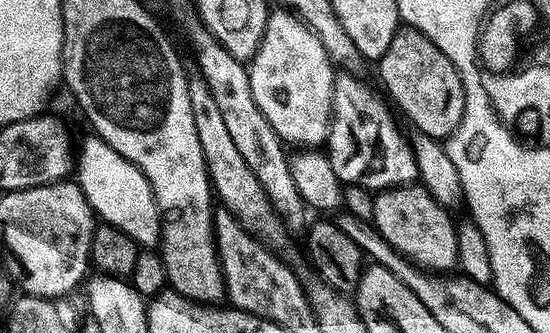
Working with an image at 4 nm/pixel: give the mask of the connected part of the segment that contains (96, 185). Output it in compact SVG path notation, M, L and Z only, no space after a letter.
M95 134L89 135L89 137L89 140L81 148L79 145L78 155L74 160L74 180L80 185L82 194L86 194L86 202L91 206L93 213L103 223L114 226L122 234L130 237L138 246L159 245L162 221L160 207L156 205L150 182L142 174L142 170L138 170L138 166L134 166L126 158L122 158L122 154L118 154L118 150L106 146L106 142L102 142Z

